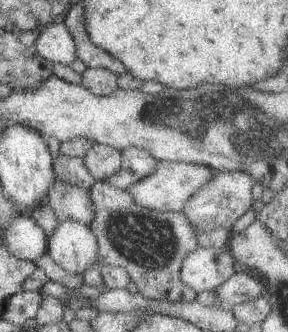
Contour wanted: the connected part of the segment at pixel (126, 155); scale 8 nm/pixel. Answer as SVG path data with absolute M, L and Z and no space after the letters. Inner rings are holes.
M126 148L121 151L122 165L112 177L104 181L116 189L127 190L130 185L142 181L144 177L153 175L158 160L144 149Z

